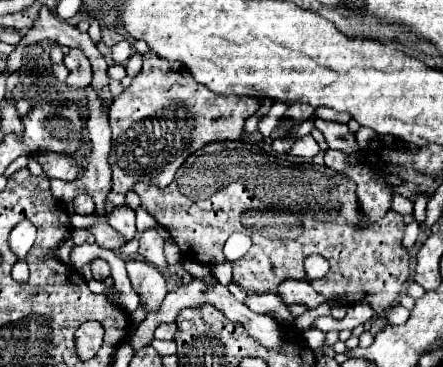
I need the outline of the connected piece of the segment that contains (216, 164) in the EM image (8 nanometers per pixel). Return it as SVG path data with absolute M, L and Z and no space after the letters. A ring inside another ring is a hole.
M244 139L208 143L208 145L204 145L202 149L198 149L198 151L194 153L194 157L200 159L200 161L198 161L198 163L200 163L200 169L202 169L200 173L204 175L200 181L204 183L204 187L188 187L188 159L186 159L186 163L176 171L174 181L172 181L168 187L164 187L164 189L154 187L152 183L142 183L142 181L134 185L134 191L136 191L138 197L140 197L140 207L144 207L160 225L164 225L164 229L172 235L172 239L174 239L176 245L180 247L184 259L202 263L202 265L208 265L208 267L218 265L218 263L224 263L226 257L224 257L224 253L222 253L222 247L224 247L228 235L234 233L234 231L242 231L242 233L246 233L246 235L252 237L252 247L250 247L250 251L248 251L240 261L232 263L232 271L234 271L234 281L236 281L244 291L248 291L248 293L268 293L268 291L274 291L276 285L278 285L278 281L284 281L286 277L304 279L304 277L306 277L306 273L304 273L304 259L306 259L308 255L312 255L312 253L318 253L318 255L322 255L322 257L326 257L326 259L330 261L330 271L328 271L328 275L322 279L322 297L324 297L326 301L346 301L350 307L352 307L352 305L358 305L358 303L366 303L366 305L370 305L370 307L374 309L374 319L376 319L378 315L384 315L390 307L394 307L394 305L398 303L400 293L402 293L402 289L404 289L404 285L406 285L406 281L408 281L408 275L410 275L410 253L402 247L402 237L404 237L404 229L406 229L404 217L402 217L400 213L388 211L388 213L382 217L382 221L376 221L368 231L356 233L356 231L354 231L354 225L356 225L356 221L358 221L356 183L354 183L348 175L344 175L342 171L334 171L334 169L330 169L330 167L326 167L326 165L316 165L316 163L292 163L292 161L288 161L288 157L284 157L284 155L272 155L272 153L268 153L268 149L264 147L264 143L250 143L250 141L244 141ZM264 225L270 225L270 231L262 231Z

